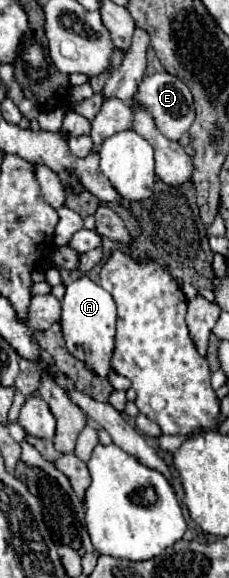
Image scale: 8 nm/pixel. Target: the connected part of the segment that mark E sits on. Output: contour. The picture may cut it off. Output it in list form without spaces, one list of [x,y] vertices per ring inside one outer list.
[[[166,71],[146,75],[142,79],[142,83],[138,85],[138,93],[134,95],[134,101],[140,103],[140,107],[146,109],[154,117],[158,131],[164,137],[168,137],[170,141],[180,141],[182,135],[190,129],[190,125],[194,121],[194,103],[192,103],[190,89],[186,87],[186,83],[182,83],[178,77],[174,77]]]

